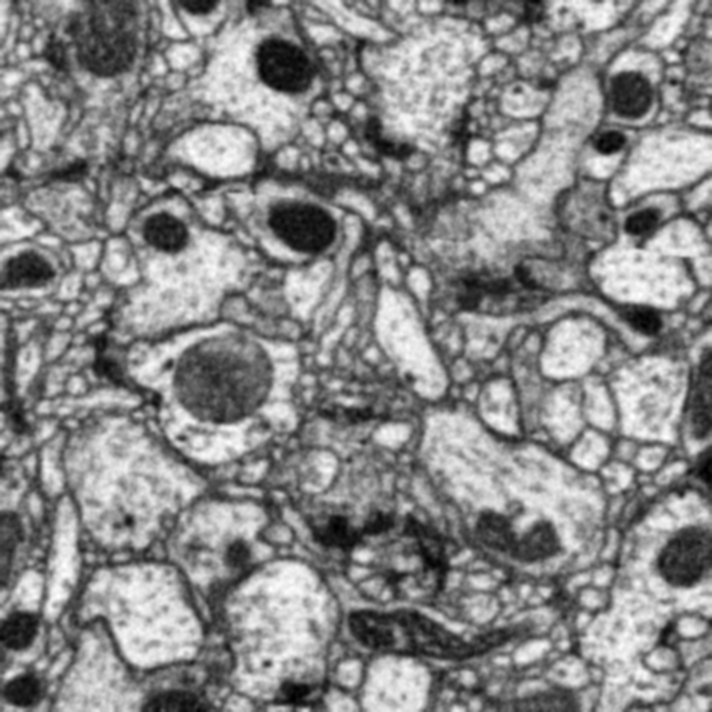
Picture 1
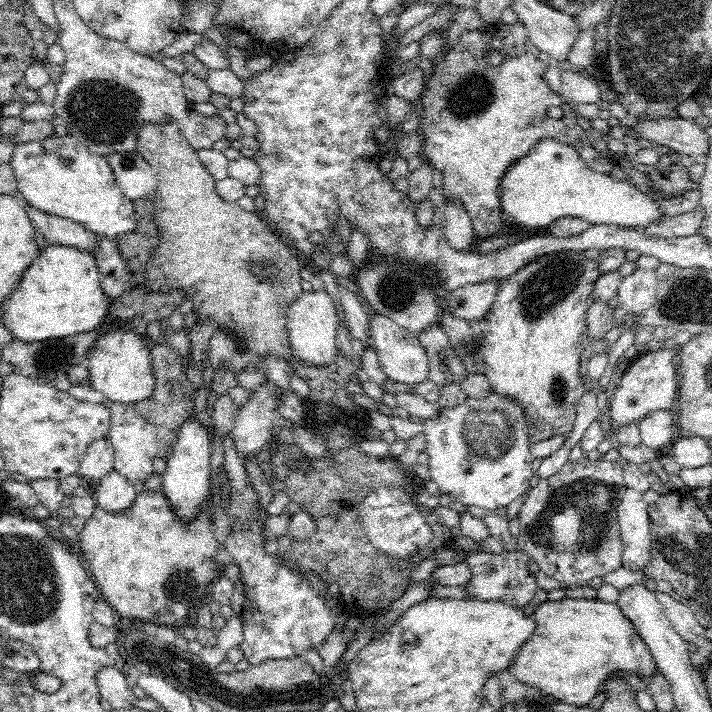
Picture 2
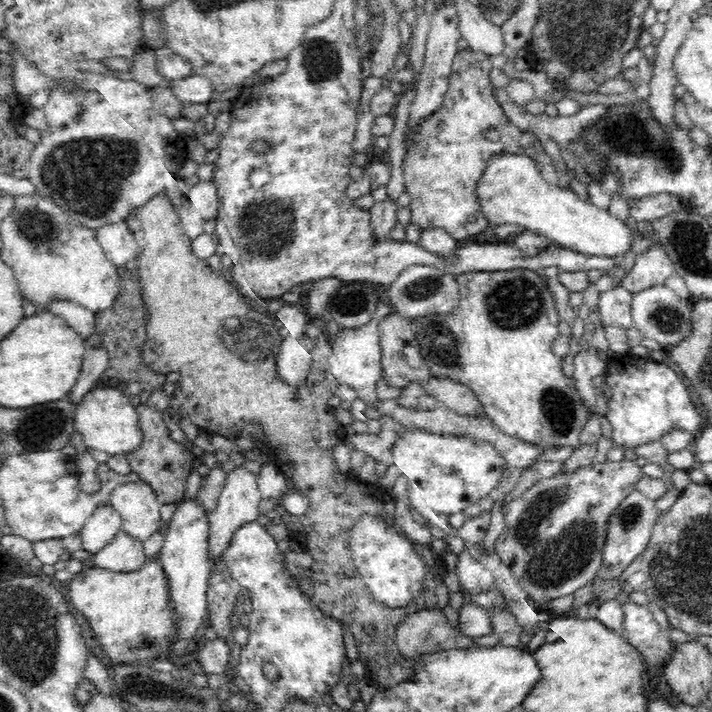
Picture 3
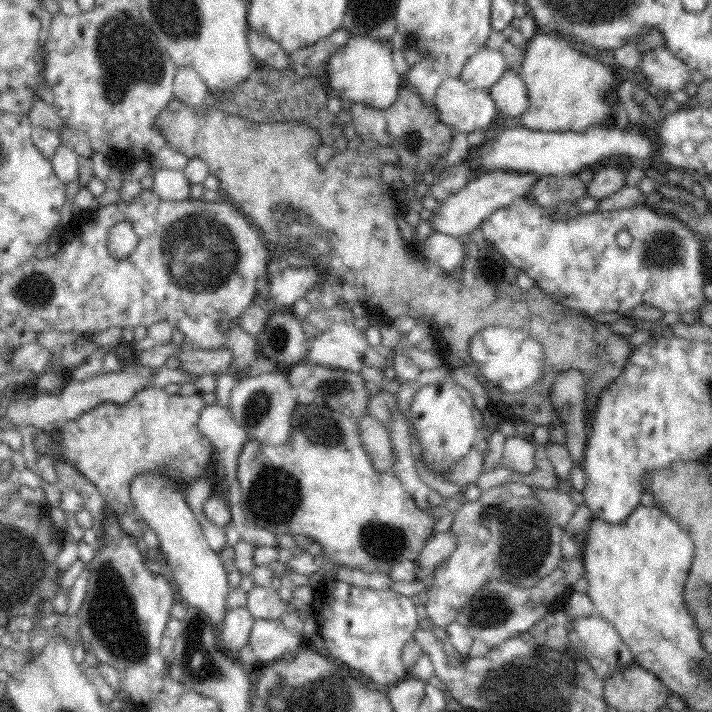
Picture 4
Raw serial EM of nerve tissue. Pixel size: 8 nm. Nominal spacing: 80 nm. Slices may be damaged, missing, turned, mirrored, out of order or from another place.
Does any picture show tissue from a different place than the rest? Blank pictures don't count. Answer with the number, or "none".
none

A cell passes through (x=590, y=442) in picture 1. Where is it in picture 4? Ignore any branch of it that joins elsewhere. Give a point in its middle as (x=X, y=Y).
(x=511, y=98)

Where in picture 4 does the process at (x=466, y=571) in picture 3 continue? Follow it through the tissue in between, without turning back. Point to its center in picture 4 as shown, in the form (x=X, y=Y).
(x=518, y=455)

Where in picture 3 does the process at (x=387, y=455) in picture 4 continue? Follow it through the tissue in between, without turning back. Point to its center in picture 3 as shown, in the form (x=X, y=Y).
(x=452, y=395)

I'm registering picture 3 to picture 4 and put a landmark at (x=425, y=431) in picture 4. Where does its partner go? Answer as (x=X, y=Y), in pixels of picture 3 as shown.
(x=445, y=458)

